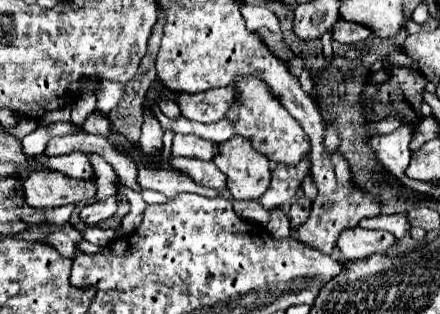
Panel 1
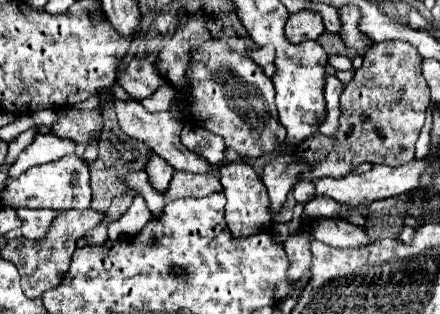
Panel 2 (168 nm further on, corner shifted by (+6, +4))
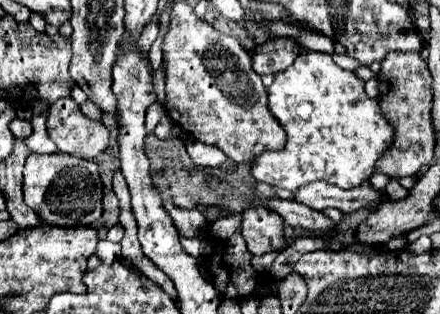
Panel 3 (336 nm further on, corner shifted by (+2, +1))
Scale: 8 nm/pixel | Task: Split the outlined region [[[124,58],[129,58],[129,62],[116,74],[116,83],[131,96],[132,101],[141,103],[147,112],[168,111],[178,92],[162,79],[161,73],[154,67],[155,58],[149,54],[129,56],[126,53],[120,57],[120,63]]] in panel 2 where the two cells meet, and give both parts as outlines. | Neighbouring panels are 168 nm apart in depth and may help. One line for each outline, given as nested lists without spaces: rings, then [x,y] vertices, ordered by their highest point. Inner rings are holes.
[[[126,53],[120,57],[120,63],[124,58],[129,58],[129,62],[116,74],[116,83],[131,96],[132,101],[140,103],[166,83],[154,67],[155,58],[149,54],[129,56]]]
[[[165,83],[164,86],[160,86],[159,89],[148,98],[144,98],[141,101],[141,106],[145,108],[147,112],[158,113],[168,111],[172,100],[178,96],[178,92],[169,83]]]

